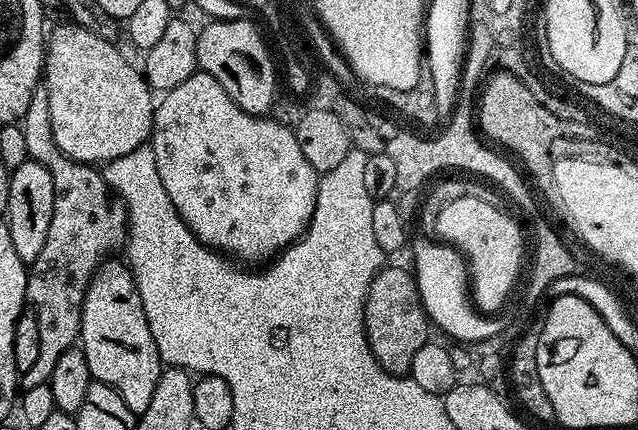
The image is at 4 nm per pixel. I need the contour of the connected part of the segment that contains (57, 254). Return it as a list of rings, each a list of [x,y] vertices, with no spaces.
[[[38,87],[33,92],[31,107],[27,107],[19,124],[23,139],[27,139],[30,158],[43,163],[47,171],[51,171],[51,183],[55,183],[55,207],[51,227],[47,227],[47,240],[43,242],[43,251],[39,251],[39,255],[28,266],[25,278],[25,300],[28,308],[33,308],[37,316],[37,358],[26,369],[24,366],[19,377],[20,388],[26,390],[46,384],[51,371],[55,371],[59,355],[78,344],[85,293],[106,258],[116,254],[113,252],[120,245],[122,248],[126,244],[129,214],[125,212],[124,201],[115,195],[94,166],[73,161],[59,151],[51,131],[45,88]]]

